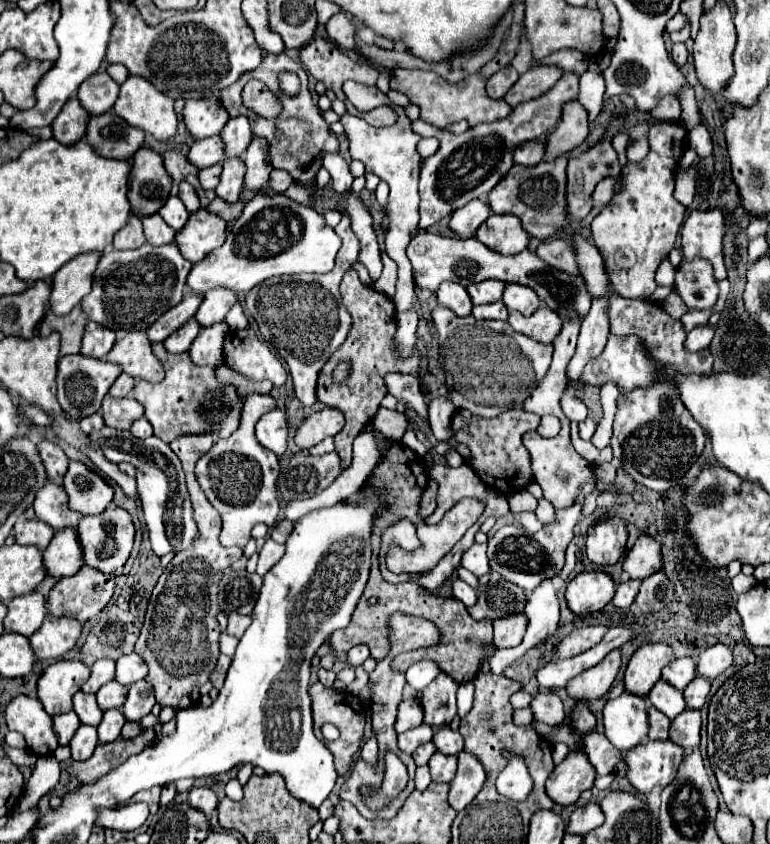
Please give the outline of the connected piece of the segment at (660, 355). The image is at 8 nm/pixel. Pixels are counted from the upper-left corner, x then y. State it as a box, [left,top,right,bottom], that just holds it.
[609,296,713,374]

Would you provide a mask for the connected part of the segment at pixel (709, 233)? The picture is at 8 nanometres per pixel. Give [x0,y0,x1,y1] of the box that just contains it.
[681,210,727,278]

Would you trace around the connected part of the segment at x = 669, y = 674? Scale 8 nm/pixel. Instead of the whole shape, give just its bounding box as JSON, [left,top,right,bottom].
[663,658,695,690]

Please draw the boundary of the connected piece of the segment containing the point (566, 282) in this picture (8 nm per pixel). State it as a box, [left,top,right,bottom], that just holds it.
[407,232,591,318]

